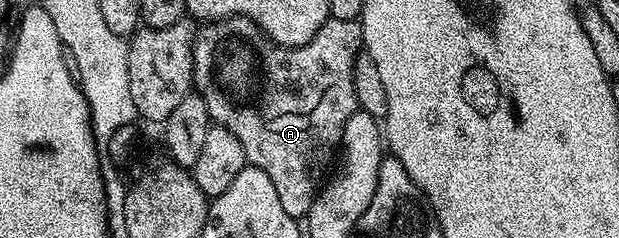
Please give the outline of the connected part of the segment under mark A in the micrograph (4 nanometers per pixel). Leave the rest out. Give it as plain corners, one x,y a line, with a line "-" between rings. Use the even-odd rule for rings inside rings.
246,17
229,19
224,23
205,23
196,30
193,39
193,83
195,87
203,87
200,95
207,95
201,98
203,103
207,103
209,120
214,125
227,127
227,131
243,143
246,162
263,171
267,179
275,183
279,203
283,203
283,211
287,211
287,215
298,219
309,216
309,208
317,198
323,178
330,168
329,160
332,157
334,160
335,150
341,144
343,127
358,110
353,68
362,49
360,20
334,17
325,21
307,44
290,49
270,41
264,31
-
211,41
229,41
227,55
231,59
221,65
217,85
211,85

